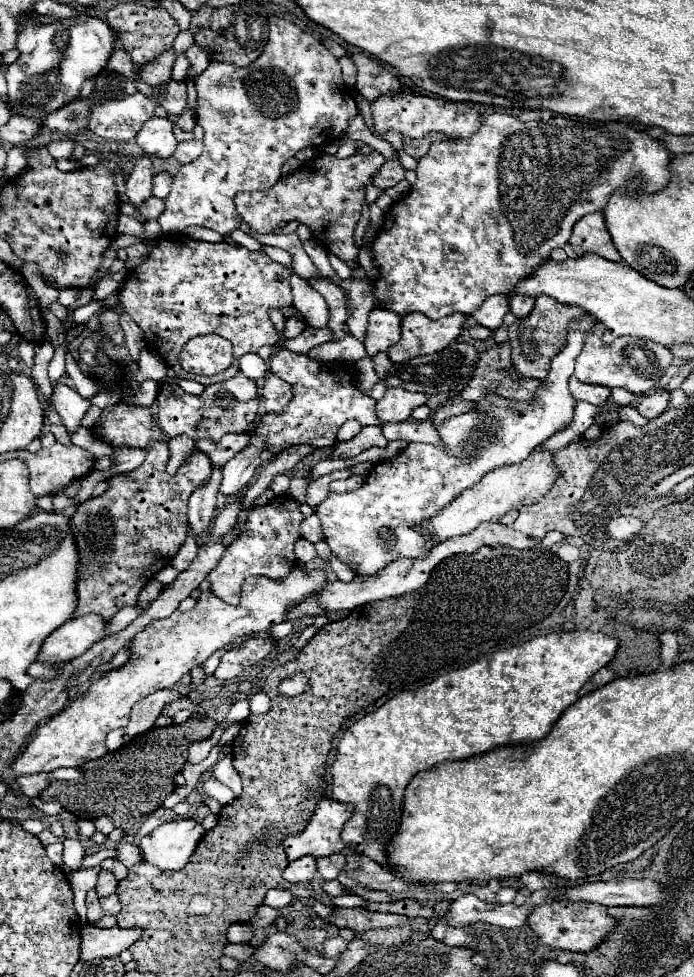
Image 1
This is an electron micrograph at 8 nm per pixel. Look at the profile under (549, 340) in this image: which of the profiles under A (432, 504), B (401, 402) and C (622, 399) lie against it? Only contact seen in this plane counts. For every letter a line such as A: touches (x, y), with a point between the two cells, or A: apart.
A: touches (564, 344)
B: apart
C: apart

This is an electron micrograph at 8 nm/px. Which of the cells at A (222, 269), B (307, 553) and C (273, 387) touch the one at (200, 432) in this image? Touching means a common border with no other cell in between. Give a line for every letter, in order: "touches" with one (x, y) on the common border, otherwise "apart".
A: touches (224, 380)
B: apart
C: touches (260, 402)

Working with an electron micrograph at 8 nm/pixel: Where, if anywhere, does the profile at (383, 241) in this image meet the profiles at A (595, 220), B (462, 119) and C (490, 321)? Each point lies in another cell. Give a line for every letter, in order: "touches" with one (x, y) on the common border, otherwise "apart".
A: touches (579, 219)
B: touches (471, 133)
C: touches (484, 300)

